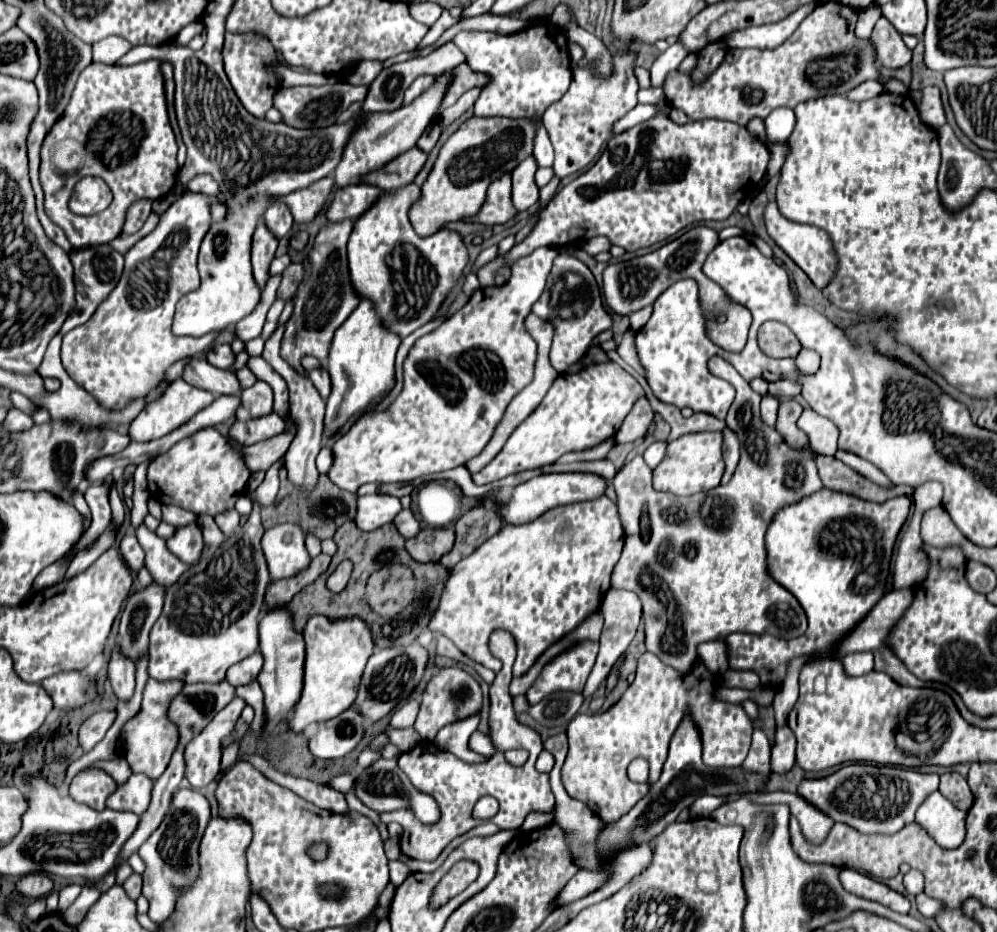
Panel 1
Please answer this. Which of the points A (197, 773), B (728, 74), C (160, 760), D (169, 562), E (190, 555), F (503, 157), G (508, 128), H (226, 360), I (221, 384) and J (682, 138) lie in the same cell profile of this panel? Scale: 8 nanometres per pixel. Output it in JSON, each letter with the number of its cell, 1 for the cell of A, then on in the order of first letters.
{"A":1,"B":2,"C":3,"D":4,"E":5,"F":6,"G":6,"H":7,"I":8,"J":9}

